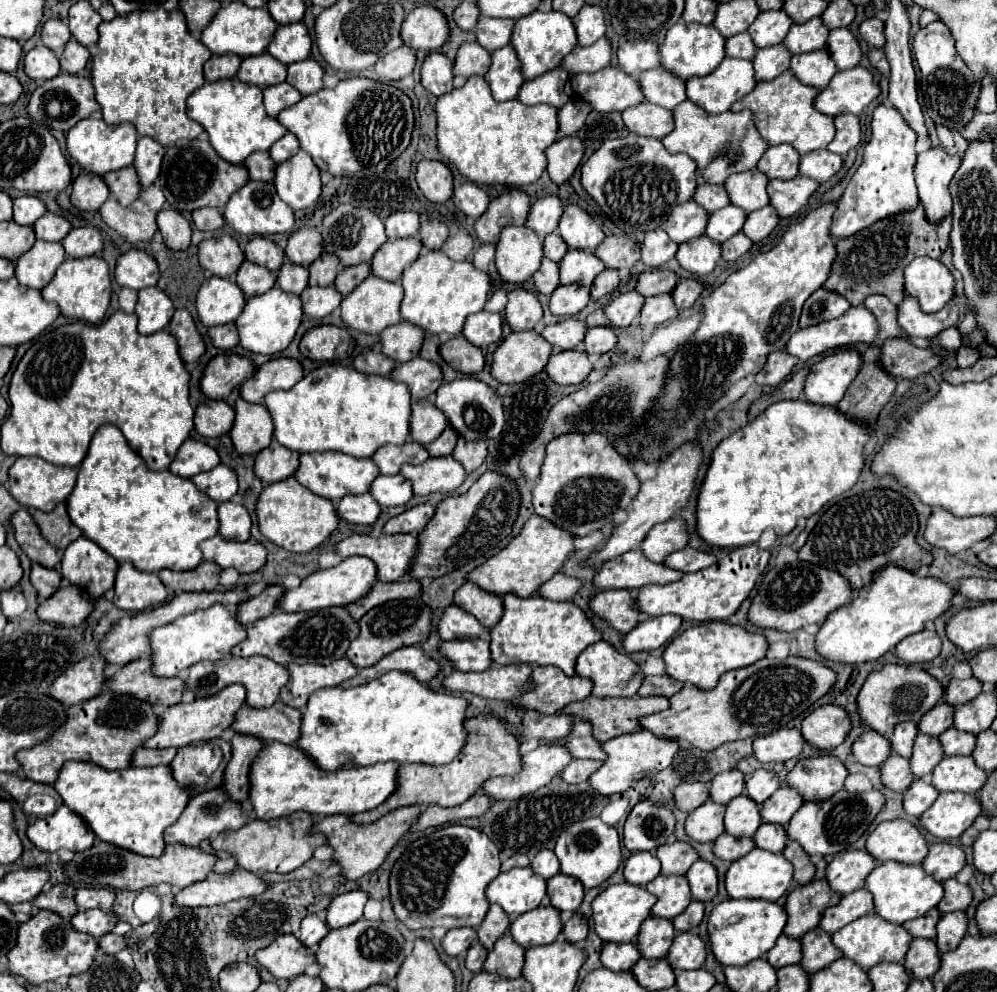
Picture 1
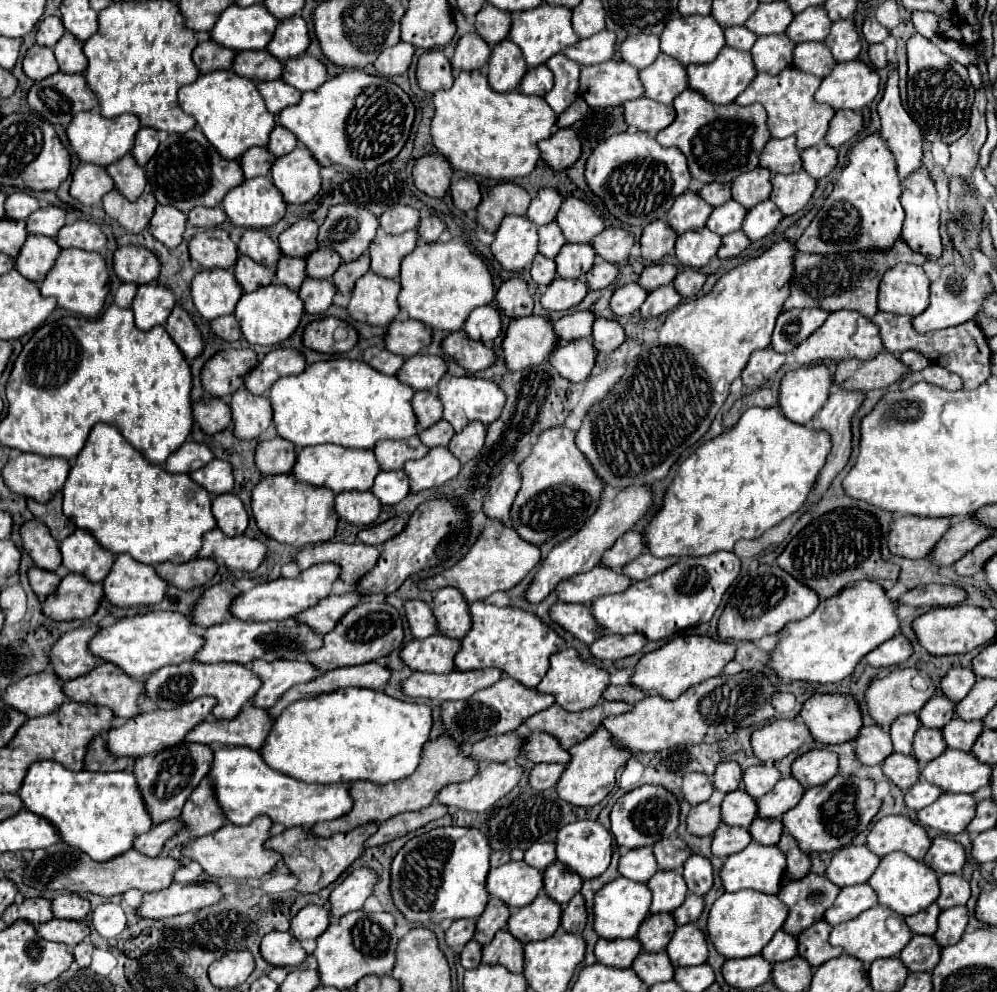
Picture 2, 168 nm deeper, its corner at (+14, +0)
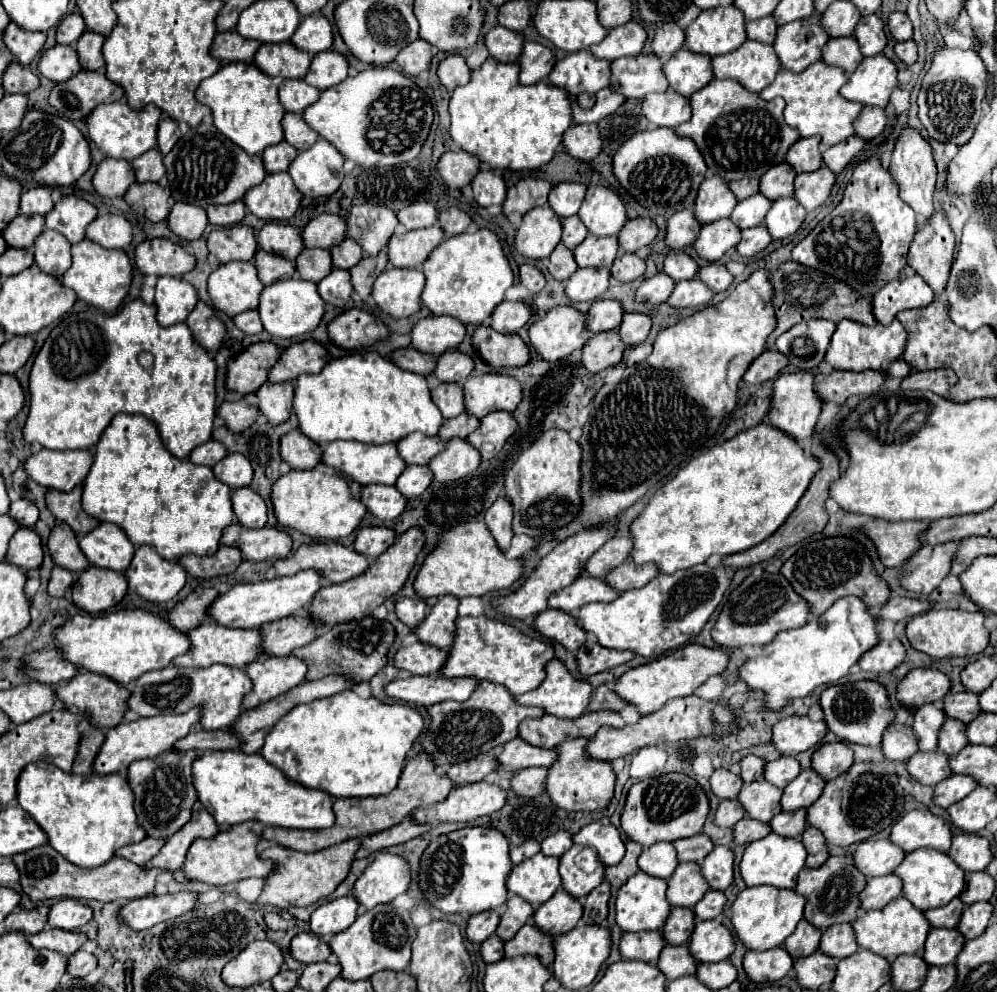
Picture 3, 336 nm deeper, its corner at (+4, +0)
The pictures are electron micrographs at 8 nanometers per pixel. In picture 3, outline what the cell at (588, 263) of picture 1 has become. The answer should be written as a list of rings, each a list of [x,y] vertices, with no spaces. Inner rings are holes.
[[[590,236],[576,246],[574,260],[580,268],[610,268],[614,258],[618,256],[618,240],[616,236]]]

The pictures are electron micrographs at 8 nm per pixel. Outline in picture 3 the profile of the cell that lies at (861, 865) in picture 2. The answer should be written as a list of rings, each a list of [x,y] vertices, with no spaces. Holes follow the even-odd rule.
[[[866,840],[858,844],[852,860],[866,878],[876,878],[892,874],[894,868],[904,860],[904,852],[890,840]]]

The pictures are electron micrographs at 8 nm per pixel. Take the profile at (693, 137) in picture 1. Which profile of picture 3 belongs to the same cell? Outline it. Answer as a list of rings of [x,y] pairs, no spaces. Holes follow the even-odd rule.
[[[710,80],[690,96],[692,118],[676,128],[678,136],[696,142],[708,170],[726,182],[760,178],[768,168],[784,162],[784,154],[800,134],[784,124],[784,100],[760,100],[758,94],[744,92],[734,80]]]

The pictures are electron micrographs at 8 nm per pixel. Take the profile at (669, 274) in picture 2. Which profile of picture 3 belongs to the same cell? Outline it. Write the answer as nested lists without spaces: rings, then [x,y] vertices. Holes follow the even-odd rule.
[[[668,252],[662,272],[668,274],[674,282],[690,280],[698,274],[698,264],[686,252]]]

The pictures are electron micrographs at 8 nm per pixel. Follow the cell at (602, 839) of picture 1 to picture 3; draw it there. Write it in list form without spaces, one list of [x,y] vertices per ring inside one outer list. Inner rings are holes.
[[[590,822],[578,834],[572,836],[574,844],[594,848],[604,866],[616,866],[624,858],[624,842],[620,830],[612,824]]]

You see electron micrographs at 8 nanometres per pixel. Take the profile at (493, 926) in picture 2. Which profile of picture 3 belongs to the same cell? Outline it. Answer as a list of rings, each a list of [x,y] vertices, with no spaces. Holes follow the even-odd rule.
[[[510,896],[506,902],[506,910],[500,916],[500,924],[496,928],[496,936],[504,942],[512,940],[514,934],[530,922],[534,908],[528,906],[520,896]]]

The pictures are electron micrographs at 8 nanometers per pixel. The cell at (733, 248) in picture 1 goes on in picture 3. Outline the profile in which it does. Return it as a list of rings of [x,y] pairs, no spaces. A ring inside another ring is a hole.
[[[760,224],[754,228],[742,230],[742,240],[738,242],[736,250],[740,256],[754,256],[754,254],[762,252],[770,242],[772,242],[772,238],[770,238],[768,230]]]

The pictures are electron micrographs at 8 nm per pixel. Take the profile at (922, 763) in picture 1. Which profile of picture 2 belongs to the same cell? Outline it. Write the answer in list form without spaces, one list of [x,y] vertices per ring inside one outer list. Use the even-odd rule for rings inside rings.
[[[920,726],[914,738],[914,756],[920,762],[920,766],[926,766],[930,760],[940,756],[942,750],[946,750],[946,742],[942,740],[942,730]]]

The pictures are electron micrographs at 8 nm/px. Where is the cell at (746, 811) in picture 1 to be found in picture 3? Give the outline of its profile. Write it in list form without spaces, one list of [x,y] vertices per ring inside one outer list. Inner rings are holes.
[[[756,780],[740,790],[738,800],[746,810],[746,816],[768,822],[774,814],[780,812],[780,796],[782,790],[768,784],[766,780]]]

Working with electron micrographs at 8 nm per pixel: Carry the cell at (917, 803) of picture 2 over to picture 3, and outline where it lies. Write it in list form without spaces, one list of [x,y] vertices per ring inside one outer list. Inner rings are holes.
[[[948,776],[946,780],[942,780],[940,784],[934,786],[934,804],[942,806],[942,808],[948,808],[950,804],[962,800],[964,796],[968,796],[978,784],[972,782],[970,776]]]

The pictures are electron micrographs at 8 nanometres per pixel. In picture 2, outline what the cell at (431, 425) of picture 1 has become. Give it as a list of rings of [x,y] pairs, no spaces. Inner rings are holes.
[[[430,390],[416,392],[412,398],[412,406],[414,406],[416,418],[418,418],[420,430],[430,428],[438,420],[442,420],[442,402],[438,400],[436,392],[430,392]]]

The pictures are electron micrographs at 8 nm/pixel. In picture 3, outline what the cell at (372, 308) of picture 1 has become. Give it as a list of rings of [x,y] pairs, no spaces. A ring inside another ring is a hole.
[[[410,268],[384,270],[372,288],[376,306],[392,318],[408,318],[420,310],[420,292],[424,288],[424,274]]]

